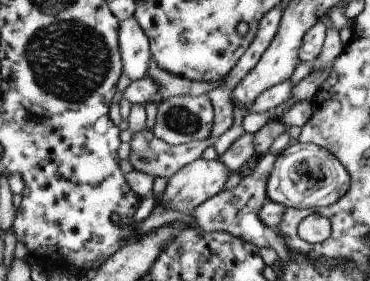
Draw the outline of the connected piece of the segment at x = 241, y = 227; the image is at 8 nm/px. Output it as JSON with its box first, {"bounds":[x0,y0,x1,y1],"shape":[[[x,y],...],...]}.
{"bounds":[191,125,294,262],"shape":[[[284,125],[284,130],[273,139],[268,152],[261,156],[254,170],[247,177],[240,180],[239,184],[231,190],[224,189],[220,194],[213,196],[210,200],[203,202],[198,208],[193,209],[191,216],[197,221],[199,227],[206,232],[226,231],[234,236],[241,237],[245,241],[257,244],[260,248],[264,246],[272,248],[282,262],[294,260],[294,254],[286,246],[286,238],[281,235],[278,228],[270,228],[260,220],[260,210],[264,208],[268,200],[268,178],[274,170],[277,156],[282,154],[293,142],[288,130],[291,125]]]}

